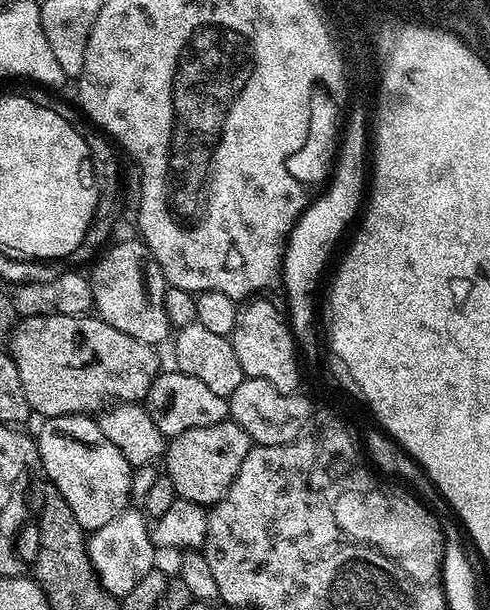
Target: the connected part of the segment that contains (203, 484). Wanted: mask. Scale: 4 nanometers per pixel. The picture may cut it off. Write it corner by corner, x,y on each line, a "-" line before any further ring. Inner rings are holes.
232,421
187,429
187,433
179,433
174,439
168,440
163,456
163,471
174,486
176,498
212,505
227,493
231,481
235,481
239,473
239,465
243,465
243,459
253,446
253,438

